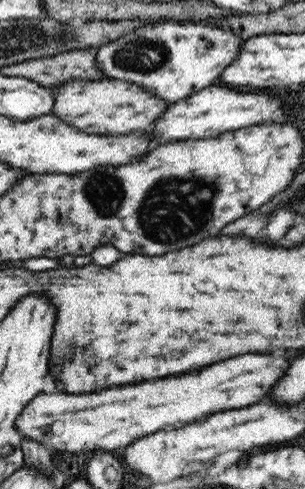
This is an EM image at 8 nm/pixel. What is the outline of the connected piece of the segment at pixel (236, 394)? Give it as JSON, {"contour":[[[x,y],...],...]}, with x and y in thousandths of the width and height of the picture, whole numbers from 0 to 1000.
{"contour":[[[790,724],[643,763],[587,763],[541,777],[469,781],[449,789],[357,793],[331,802],[220,806],[128,804],[56,853],[52,873],[79,892],[131,904],[164,922],[403,920],[433,904],[505,883],[587,873],[738,838],[866,822],[862,810],[934,765],[948,740],[856,724]]]}

